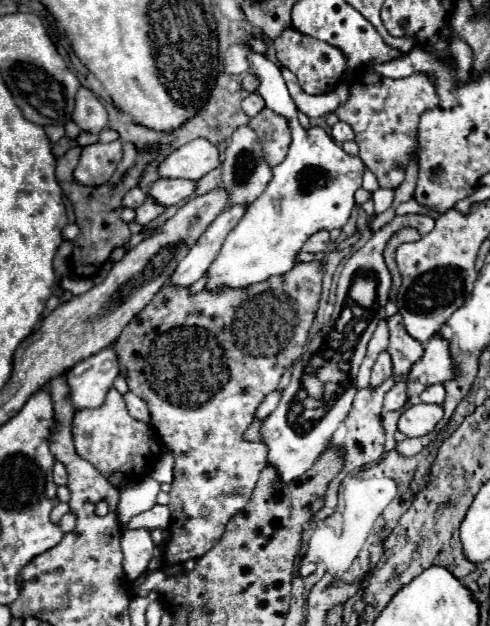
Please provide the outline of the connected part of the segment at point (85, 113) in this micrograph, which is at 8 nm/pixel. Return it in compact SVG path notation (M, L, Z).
M80 86L78 94L76 94L76 108L74 108L72 120L82 130L98 134L102 128L106 128L108 112L106 112L104 104L100 102L100 98L92 90Z

